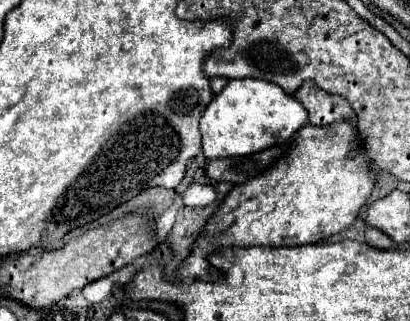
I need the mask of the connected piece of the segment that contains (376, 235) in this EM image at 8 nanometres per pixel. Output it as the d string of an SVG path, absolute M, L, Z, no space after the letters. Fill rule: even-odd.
M367 228L367 230L365 230L365 242L367 242L369 246L379 248L379 250L387 250L387 248L393 246L393 242L391 242L381 230L375 230L375 228Z

